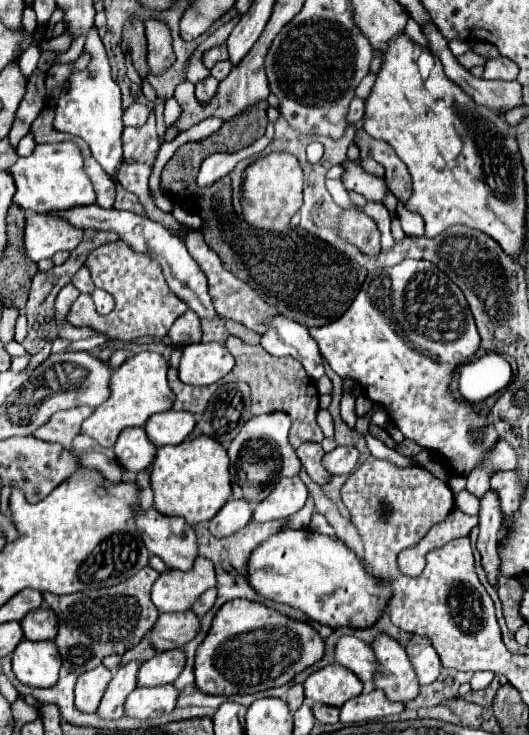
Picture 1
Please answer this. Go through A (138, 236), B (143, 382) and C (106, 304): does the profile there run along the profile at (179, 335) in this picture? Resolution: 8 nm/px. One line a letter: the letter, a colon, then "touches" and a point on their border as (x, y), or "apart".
A: touches (195, 313)
B: apart
C: apart

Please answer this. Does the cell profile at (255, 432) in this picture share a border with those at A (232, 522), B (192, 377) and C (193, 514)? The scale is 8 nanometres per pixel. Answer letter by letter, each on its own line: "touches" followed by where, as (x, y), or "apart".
A: touches (244, 499)
B: apart
C: touches (229, 472)

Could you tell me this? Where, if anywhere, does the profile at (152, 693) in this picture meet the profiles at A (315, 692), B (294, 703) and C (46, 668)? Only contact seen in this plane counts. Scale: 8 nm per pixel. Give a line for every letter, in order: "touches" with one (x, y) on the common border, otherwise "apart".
A: apart
B: apart
C: apart

